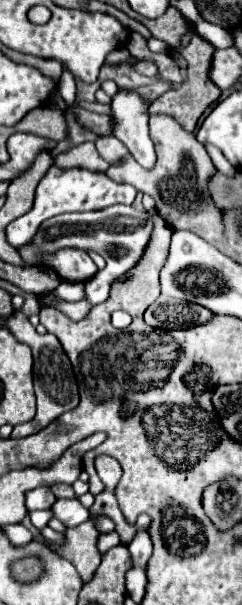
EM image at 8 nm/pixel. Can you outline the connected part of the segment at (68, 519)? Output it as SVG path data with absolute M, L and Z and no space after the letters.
M60 498L60 500L56 500L54 506L52 506L52 512L68 528L86 522L88 516L90 516L88 510L78 502L78 498L70 498L70 500Z

